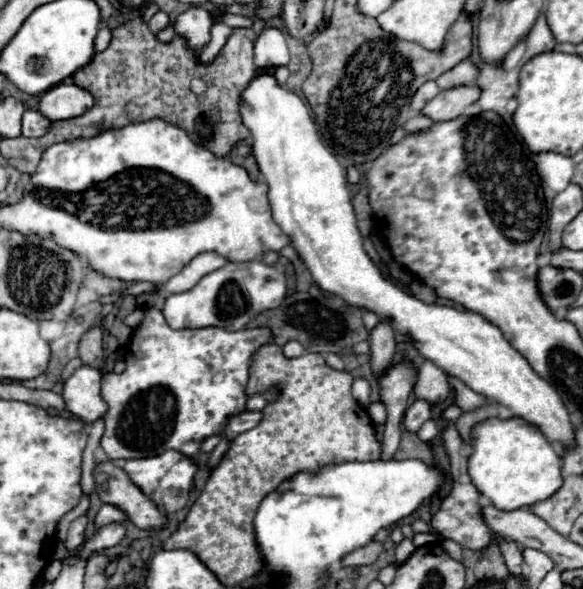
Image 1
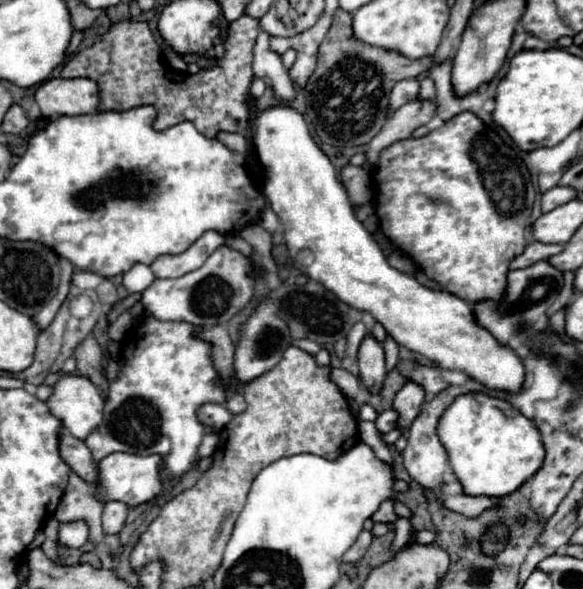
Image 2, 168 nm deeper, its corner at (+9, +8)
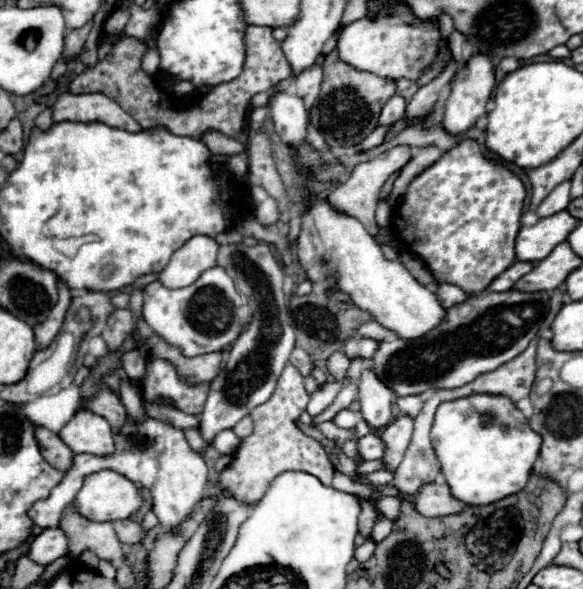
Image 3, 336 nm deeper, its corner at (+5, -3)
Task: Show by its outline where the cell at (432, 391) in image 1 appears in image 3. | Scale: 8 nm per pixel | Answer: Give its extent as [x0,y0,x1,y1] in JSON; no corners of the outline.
[381,416,413,470]

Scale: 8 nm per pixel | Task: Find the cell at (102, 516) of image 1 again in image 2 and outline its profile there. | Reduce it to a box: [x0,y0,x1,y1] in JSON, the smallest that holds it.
[59,521,89,547]

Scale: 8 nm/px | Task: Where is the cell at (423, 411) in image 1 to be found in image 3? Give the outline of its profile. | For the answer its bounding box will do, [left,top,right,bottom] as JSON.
[357,432,385,460]

